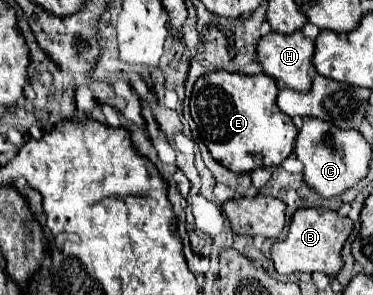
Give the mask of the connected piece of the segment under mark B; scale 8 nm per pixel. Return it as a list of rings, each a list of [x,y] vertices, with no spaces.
[[[298,209],[292,217],[288,237],[284,241],[276,241],[272,245],[272,261],[280,275],[292,275],[298,271],[306,273],[326,273],[328,277],[334,277],[344,261],[342,261],[342,245],[350,237],[354,229],[354,223],[348,217],[340,217],[336,211],[330,209]]]

